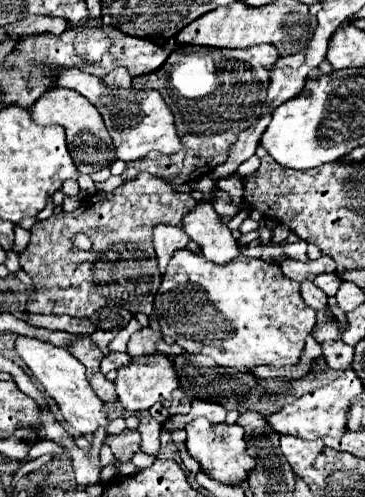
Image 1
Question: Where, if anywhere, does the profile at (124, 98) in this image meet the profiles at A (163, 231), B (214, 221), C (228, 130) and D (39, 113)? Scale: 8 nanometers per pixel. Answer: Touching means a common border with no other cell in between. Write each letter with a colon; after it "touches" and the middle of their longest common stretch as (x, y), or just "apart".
A: apart
B: apart
C: touches (172, 113)
D: touches (97, 110)

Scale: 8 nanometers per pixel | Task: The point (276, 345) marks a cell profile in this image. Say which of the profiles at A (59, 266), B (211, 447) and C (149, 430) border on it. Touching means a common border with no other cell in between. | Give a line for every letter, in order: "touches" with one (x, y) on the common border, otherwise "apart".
A: touches (155, 293)
B: apart
C: apart

